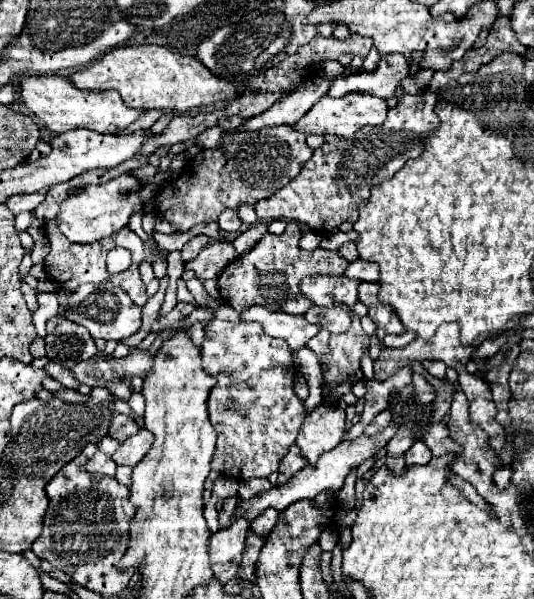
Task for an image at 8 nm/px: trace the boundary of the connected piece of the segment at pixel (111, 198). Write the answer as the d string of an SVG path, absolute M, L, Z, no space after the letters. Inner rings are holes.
M120 175L116 179L110 179L102 185L86 185L78 191L78 195L68 197L58 213L58 225L60 231L68 237L72 243L92 243L98 239L104 239L118 229L126 227L130 217L136 211L142 211L144 201L140 197L142 183L134 179L132 175Z

